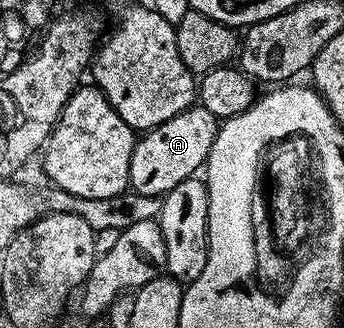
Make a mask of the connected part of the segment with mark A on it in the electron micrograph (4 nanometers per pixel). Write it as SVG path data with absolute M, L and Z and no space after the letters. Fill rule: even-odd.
M195 103L180 115L168 119L168 123L160 123L156 128L143 132L137 138L132 151L130 189L133 192L138 192L142 197L158 199L168 191L172 191L172 187L176 187L180 182L187 181L189 177L195 176L205 166L208 155L212 151L212 143L216 143L219 124L219 117L212 115L212 111L208 111L201 103Z

